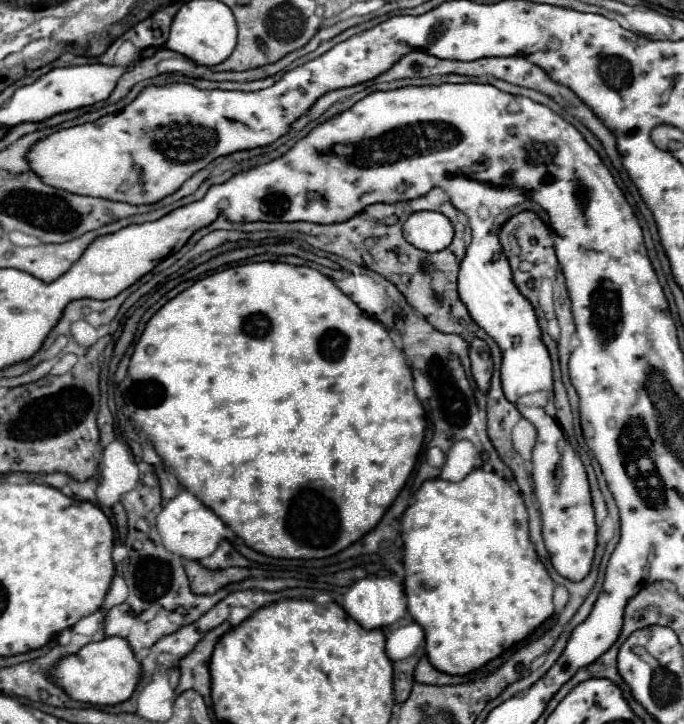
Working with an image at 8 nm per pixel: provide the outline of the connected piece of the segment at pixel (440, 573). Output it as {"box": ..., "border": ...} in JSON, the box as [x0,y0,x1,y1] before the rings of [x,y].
{"box":[401,468,553,676],"border":[[[481,468],[461,482],[427,480],[401,518],[407,610],[425,632],[429,662],[445,674],[465,676],[501,656],[553,616],[553,580],[529,540],[525,504],[505,478]]]}

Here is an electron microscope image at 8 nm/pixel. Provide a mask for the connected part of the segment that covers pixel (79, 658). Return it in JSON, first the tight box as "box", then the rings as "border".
{"box":[53,636,141,706],"border":[[[109,636],[99,642],[83,646],[77,654],[61,658],[53,670],[53,680],[61,686],[73,700],[91,702],[99,706],[113,706],[125,702],[133,696],[141,680],[141,664],[137,662],[129,642],[121,636]]]}

